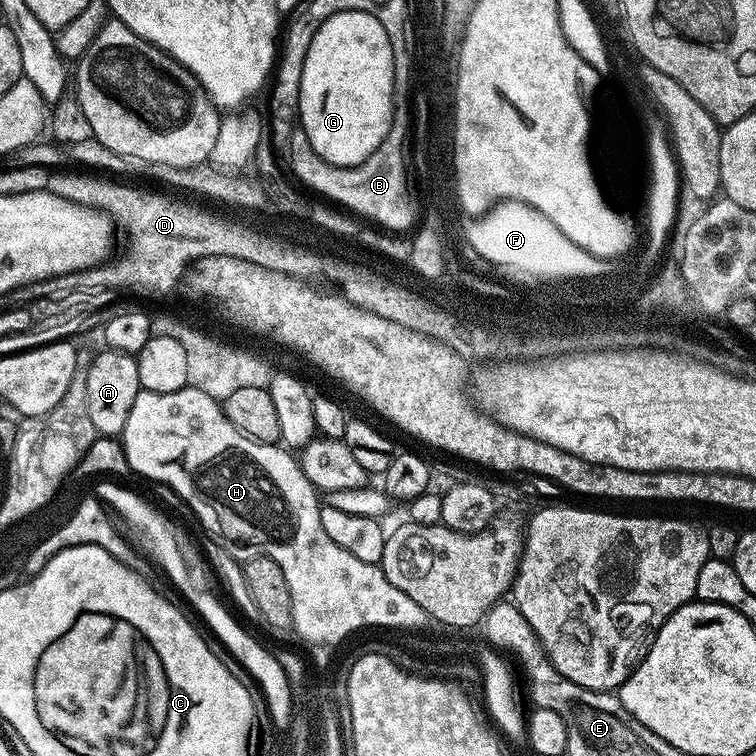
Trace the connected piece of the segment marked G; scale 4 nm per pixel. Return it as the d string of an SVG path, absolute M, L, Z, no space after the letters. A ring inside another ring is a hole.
M349 10L326 17L306 53L302 68L299 127L310 138L310 146L323 160L338 166L360 164L386 138L392 125L392 91L398 88L394 70L394 54L384 23L372 12Z

